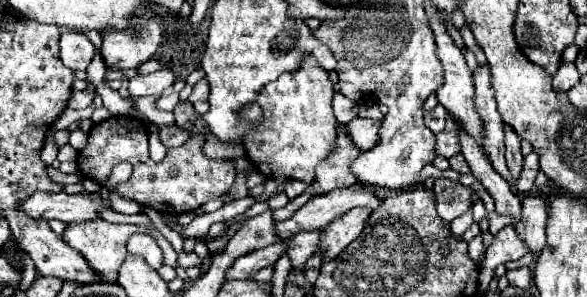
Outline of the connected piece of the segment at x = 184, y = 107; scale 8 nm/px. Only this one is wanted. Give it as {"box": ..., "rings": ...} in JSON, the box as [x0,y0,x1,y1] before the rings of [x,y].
{"box":[174,100,198,128],"rings":[[[180,100],[180,102],[176,104],[176,108],[174,108],[174,116],[176,116],[176,126],[184,128],[184,124],[188,122],[188,118],[198,116],[198,114],[194,112],[194,108],[192,108],[192,104],[190,104],[190,102]]]}

